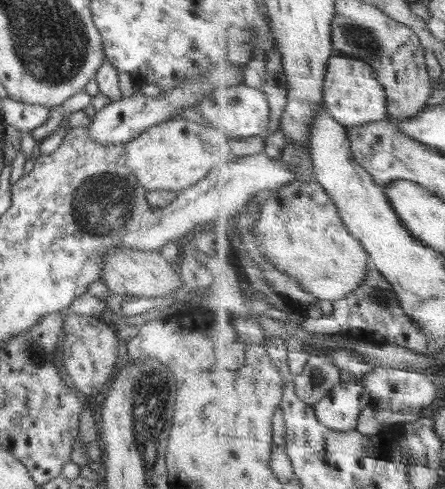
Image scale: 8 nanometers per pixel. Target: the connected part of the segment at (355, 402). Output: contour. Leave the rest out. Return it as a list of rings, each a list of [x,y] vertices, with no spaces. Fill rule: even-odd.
[[[361,378],[337,384],[320,402],[314,405],[318,419],[331,429],[350,432],[360,425],[362,411],[373,403],[373,396]]]

